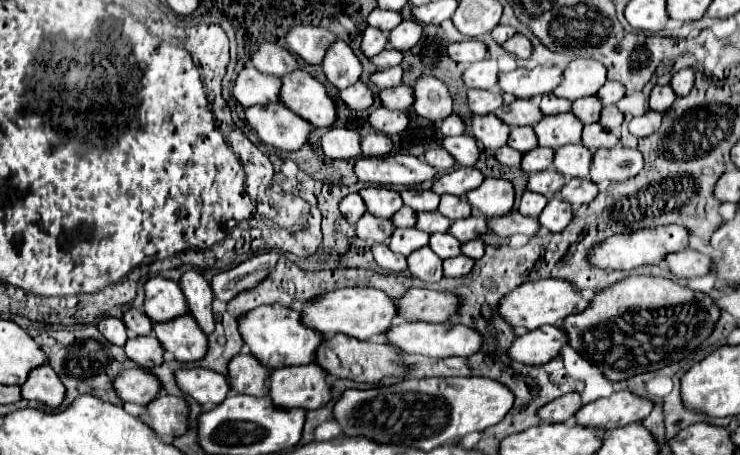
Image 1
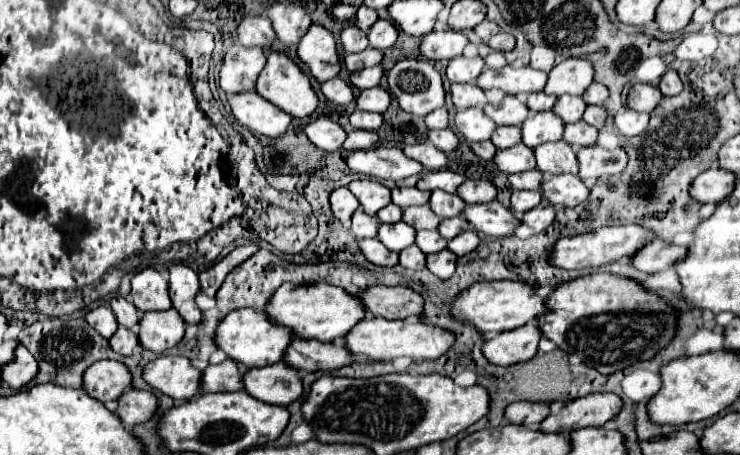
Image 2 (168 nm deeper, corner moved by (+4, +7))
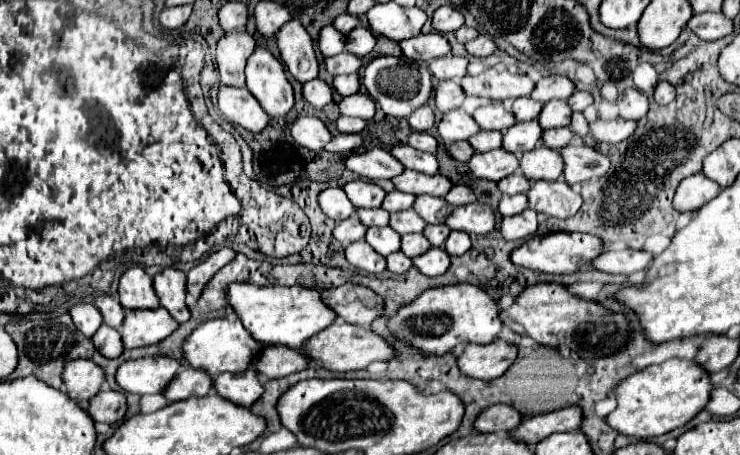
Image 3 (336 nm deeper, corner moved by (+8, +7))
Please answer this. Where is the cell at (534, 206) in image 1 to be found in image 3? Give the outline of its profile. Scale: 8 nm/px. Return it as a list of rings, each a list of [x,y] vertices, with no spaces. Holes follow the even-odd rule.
[[[514,194],[514,196],[502,196],[500,200],[500,214],[502,216],[516,216],[528,208],[526,194]]]

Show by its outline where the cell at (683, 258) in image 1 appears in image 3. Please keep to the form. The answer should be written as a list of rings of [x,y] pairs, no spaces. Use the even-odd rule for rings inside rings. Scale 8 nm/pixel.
[[[628,248],[628,250],[620,250],[620,252],[604,252],[592,262],[592,266],[602,272],[628,276],[636,270],[646,270],[652,260],[654,260],[654,256],[646,250]]]

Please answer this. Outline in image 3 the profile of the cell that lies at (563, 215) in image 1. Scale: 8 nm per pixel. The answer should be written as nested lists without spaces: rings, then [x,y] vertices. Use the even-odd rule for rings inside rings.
[[[524,210],[518,216],[504,218],[500,226],[500,234],[504,240],[524,240],[536,234],[538,230],[538,214],[532,210]]]

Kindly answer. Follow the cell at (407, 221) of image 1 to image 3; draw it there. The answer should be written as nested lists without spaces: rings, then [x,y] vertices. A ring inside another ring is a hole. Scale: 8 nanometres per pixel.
[[[382,208],[376,210],[358,210],[362,224],[366,226],[388,226],[390,220],[390,212],[384,212]]]

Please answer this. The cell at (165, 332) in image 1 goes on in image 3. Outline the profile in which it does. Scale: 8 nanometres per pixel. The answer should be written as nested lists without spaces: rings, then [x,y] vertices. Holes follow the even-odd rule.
[[[166,308],[156,310],[128,310],[120,328],[124,348],[152,346],[168,338],[178,328],[178,322],[168,316]]]

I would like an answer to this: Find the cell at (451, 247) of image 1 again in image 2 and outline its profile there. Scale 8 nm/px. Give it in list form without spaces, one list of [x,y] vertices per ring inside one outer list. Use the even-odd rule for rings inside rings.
[[[420,230],[416,232],[416,246],[424,252],[424,254],[434,254],[440,252],[442,248],[446,248],[446,240],[436,232],[436,230]]]

